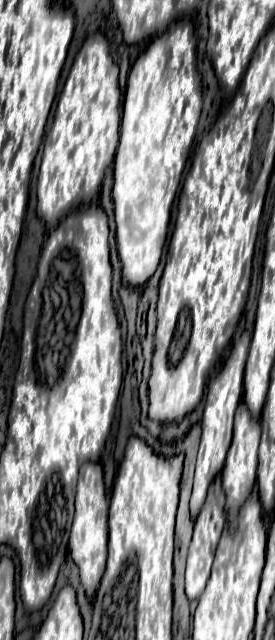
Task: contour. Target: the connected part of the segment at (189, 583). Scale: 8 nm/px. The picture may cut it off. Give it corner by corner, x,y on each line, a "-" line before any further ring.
217,476
213,480
213,484
209,486
209,494
207,494
207,502
201,508
201,514
195,520
195,532
193,532
193,542
189,548
189,556
187,556
187,572
185,572
185,592
189,600
195,600
201,596
201,592
207,586
209,574
211,574
211,564
213,564
213,556
215,556
215,548
217,542
221,538
221,532
225,528
225,494
221,488
221,478

